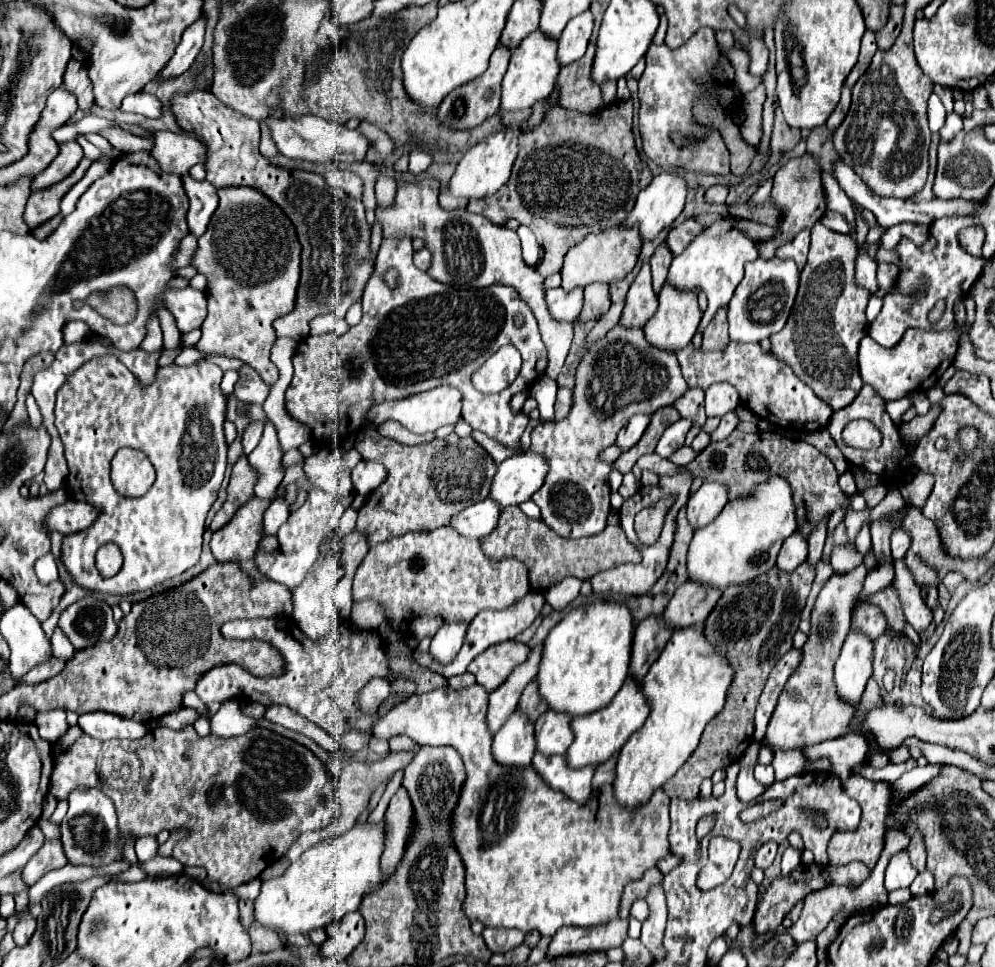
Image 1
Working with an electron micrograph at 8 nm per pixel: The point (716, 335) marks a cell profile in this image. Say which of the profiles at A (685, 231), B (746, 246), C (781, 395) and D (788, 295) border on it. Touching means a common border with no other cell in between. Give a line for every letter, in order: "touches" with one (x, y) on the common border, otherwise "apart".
A: apart
B: touches (718, 309)
C: touches (715, 350)
D: touches (727, 323)

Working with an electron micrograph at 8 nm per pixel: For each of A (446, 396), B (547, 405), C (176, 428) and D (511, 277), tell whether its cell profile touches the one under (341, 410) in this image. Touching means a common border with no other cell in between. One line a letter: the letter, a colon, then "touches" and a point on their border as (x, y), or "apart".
A: touches (418, 393)
B: touches (535, 380)
C: apart
D: touches (518, 296)

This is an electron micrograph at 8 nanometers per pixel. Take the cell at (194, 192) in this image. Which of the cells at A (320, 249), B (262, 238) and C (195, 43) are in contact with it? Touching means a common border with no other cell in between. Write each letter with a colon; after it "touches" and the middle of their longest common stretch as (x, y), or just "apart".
A: touches (211, 183)
B: touches (213, 213)
C: apart

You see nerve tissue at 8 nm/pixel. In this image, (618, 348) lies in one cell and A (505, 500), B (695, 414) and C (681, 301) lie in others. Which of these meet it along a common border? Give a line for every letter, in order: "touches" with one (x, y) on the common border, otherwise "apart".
A: touches (547, 469)
B: touches (680, 397)
C: touches (654, 345)

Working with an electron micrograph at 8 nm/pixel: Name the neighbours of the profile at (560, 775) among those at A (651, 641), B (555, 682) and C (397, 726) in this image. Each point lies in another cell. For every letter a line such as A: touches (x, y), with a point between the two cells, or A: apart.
A: apart
B: apart
C: touches (574, 799)

